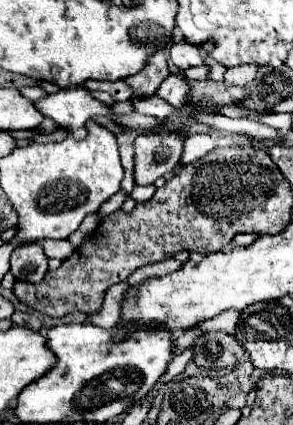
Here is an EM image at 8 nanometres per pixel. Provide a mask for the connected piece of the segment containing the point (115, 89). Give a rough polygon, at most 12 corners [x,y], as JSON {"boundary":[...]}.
{"boundary":[[87,81],[89,91],[105,91],[115,101],[133,97],[125,81]]}

